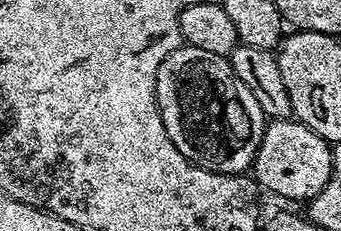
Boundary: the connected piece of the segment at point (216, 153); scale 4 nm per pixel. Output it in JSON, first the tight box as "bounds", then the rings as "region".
{"bounds":[156,46,266,176],"region":[[[181,46],[158,66],[156,101],[170,142],[194,166],[227,176],[247,173],[256,160],[266,117],[254,94],[234,74],[231,59]]]}

